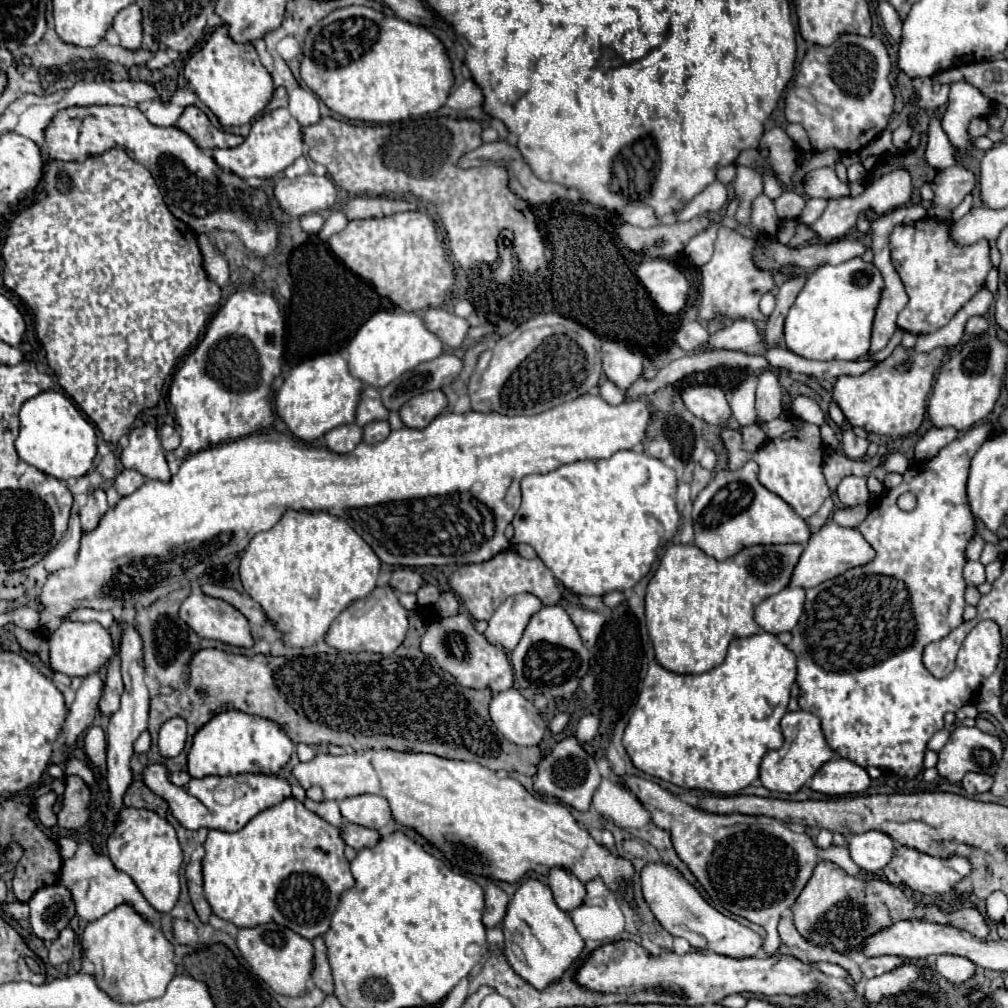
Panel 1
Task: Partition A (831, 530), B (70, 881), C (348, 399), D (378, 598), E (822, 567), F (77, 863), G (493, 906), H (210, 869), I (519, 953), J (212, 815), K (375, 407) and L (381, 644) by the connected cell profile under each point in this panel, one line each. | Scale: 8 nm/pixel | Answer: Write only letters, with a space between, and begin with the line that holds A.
A E
B F
C
D L
G
H
I
J
K

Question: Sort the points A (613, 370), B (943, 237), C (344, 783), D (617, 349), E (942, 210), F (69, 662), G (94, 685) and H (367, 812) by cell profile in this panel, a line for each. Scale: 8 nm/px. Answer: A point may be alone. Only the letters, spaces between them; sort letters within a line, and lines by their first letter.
A D
B
C
E
F
G
H

